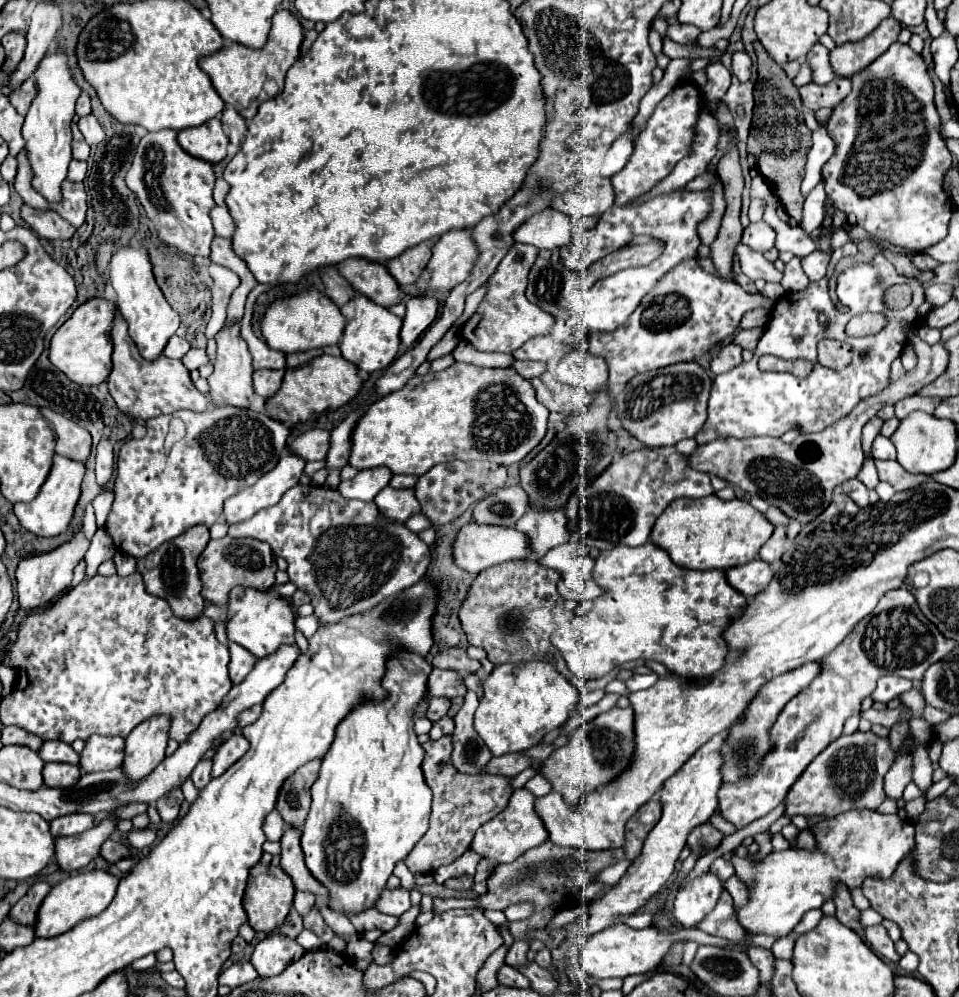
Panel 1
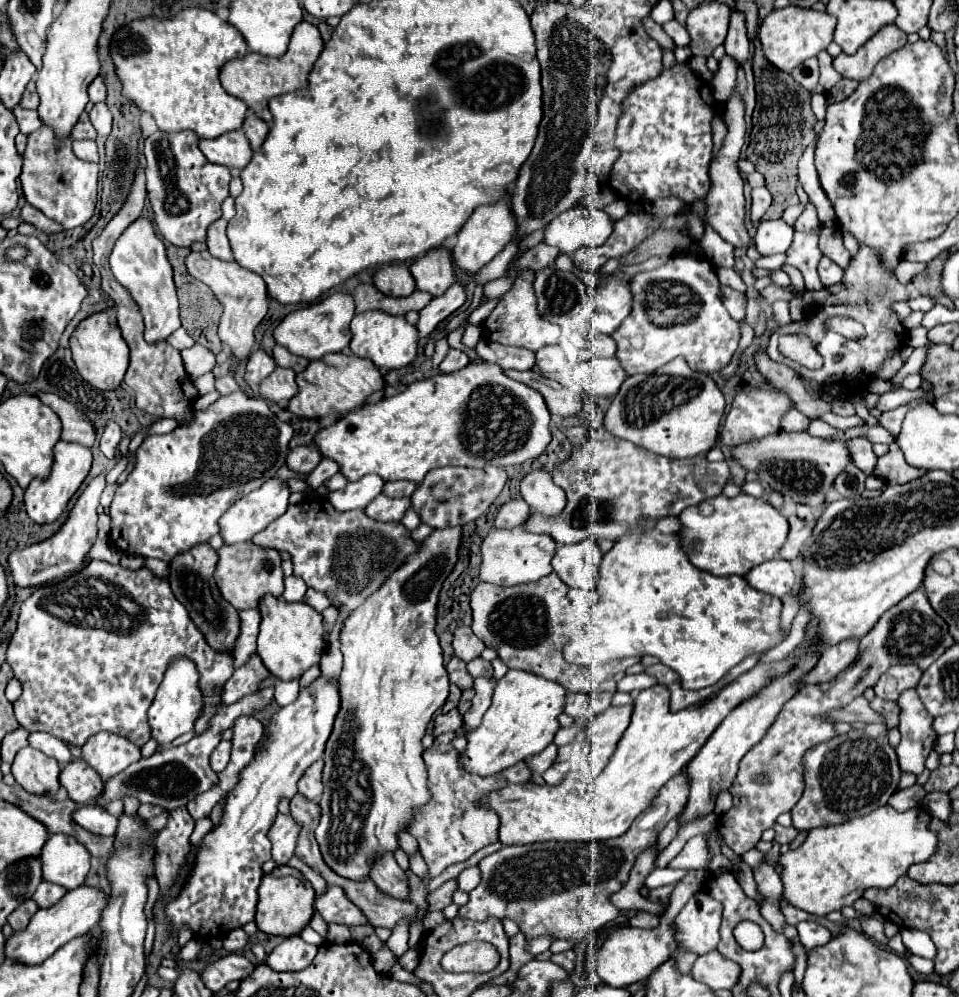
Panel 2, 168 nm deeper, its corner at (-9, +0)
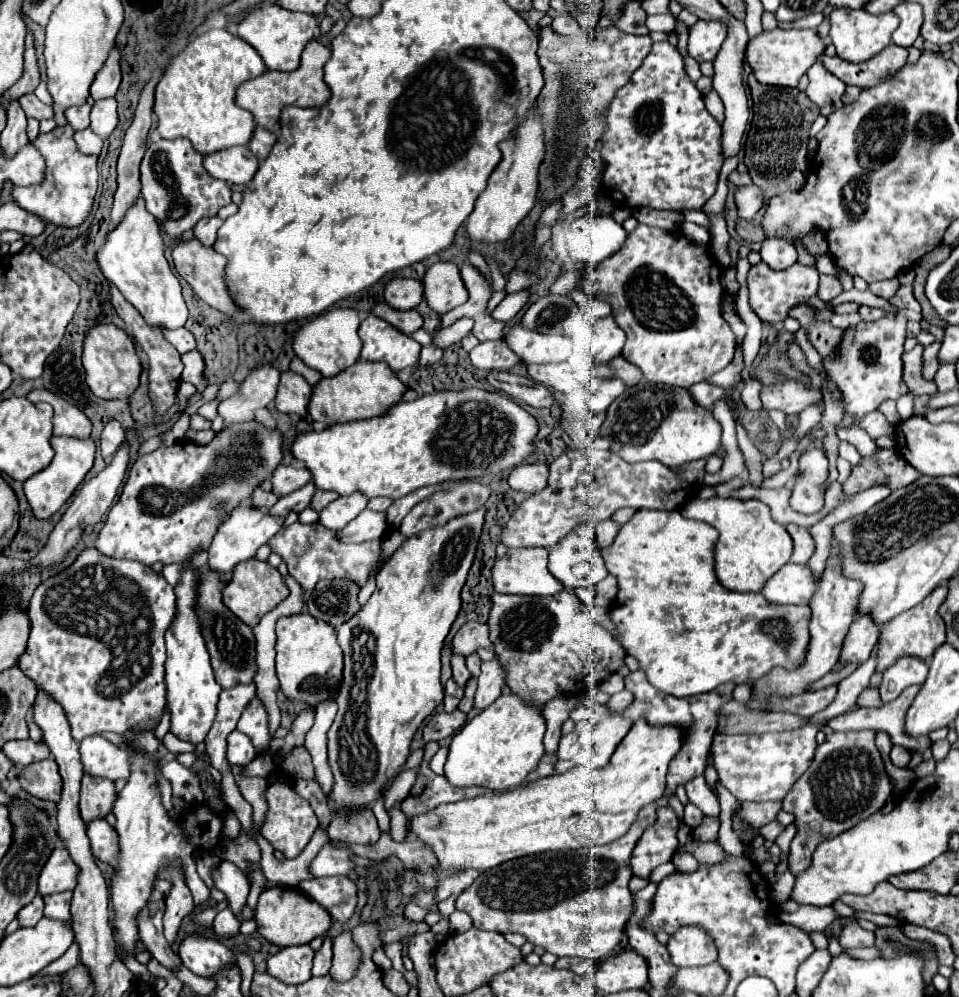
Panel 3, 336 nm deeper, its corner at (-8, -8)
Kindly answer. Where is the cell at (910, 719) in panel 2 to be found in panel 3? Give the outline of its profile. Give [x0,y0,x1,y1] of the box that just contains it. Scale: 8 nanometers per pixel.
[830,687,932,753]

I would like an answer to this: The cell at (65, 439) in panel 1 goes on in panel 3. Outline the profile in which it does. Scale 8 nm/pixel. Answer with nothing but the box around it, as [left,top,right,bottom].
[26,389,92,439]

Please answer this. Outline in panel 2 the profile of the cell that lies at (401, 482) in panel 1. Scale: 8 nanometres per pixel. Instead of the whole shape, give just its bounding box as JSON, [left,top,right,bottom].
[383,481,415,497]

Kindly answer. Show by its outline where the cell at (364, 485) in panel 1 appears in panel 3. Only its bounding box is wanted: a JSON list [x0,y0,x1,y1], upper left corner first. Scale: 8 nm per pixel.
[320,491,368,531]

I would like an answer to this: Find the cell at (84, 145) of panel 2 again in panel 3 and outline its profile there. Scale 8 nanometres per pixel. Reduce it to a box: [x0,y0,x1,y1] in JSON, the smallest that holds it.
[74,129,102,155]

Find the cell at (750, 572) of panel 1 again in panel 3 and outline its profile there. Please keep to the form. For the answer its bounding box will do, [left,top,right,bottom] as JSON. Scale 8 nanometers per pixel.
[760,563,818,605]

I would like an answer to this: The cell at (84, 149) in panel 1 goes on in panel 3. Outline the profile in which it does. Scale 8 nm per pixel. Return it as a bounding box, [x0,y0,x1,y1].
[66,103,90,131]

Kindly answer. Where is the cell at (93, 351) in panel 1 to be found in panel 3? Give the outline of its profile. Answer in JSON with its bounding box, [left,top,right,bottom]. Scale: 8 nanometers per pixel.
[82,325,142,399]

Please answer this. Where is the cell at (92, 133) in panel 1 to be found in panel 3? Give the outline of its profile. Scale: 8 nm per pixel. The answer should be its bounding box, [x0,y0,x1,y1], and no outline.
[90,99,118,139]

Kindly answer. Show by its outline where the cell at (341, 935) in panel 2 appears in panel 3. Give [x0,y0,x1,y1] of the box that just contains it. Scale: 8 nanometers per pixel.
[330,931,360,981]

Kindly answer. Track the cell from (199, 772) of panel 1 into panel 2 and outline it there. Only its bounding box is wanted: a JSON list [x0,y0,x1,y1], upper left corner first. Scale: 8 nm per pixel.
[211,741,231,773]

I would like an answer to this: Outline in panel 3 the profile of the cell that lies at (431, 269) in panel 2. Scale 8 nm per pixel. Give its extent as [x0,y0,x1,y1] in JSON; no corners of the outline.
[422,263,468,313]

